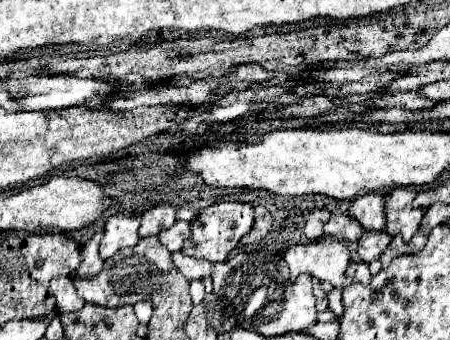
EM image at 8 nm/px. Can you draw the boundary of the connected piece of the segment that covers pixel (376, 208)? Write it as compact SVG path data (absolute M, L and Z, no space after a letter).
M365 193L349 207L349 217L357 219L363 229L381 231L385 227L385 197L379 193Z

